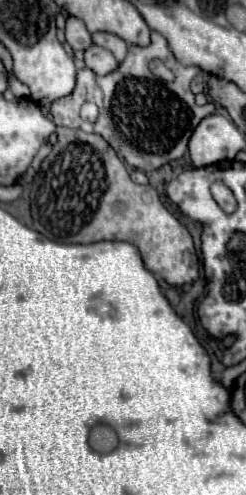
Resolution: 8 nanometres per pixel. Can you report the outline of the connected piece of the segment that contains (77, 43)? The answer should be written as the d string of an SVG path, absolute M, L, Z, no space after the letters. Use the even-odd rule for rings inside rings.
M67 17L67 25L65 25L65 39L67 43L77 51L87 49L87 45L91 45L91 33L87 31L85 23L77 17Z

